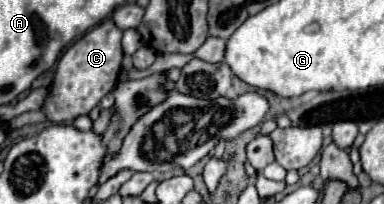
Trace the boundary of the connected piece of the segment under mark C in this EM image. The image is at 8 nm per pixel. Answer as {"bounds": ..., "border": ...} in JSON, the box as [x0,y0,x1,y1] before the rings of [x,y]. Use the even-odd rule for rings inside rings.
{"bounds":[42,20,122,124],"border":[[[104,20],[96,28],[88,30],[78,42],[74,42],[58,60],[54,80],[48,88],[42,112],[46,120],[64,124],[72,122],[76,116],[88,114],[110,90],[114,90],[122,66],[122,32],[112,20]]]}

